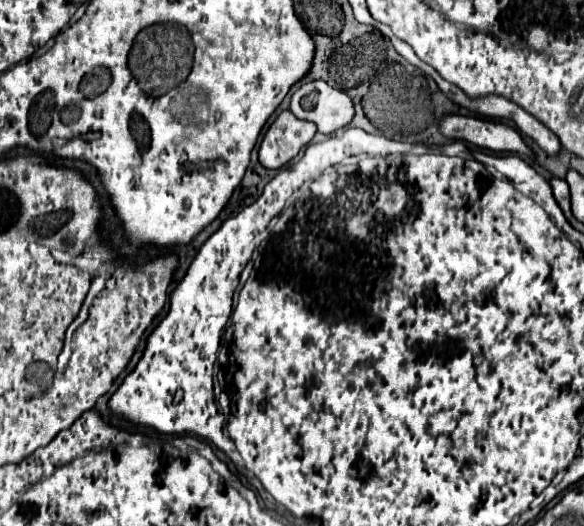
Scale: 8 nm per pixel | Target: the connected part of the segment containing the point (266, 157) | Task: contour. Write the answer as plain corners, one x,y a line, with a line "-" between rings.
284,110
268,128
260,144
260,164
268,170
278,170
290,162
316,134
312,122
302,122

